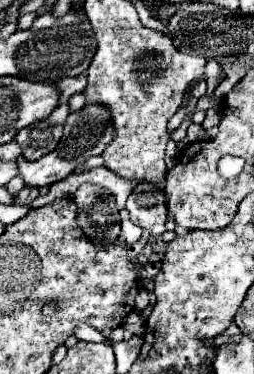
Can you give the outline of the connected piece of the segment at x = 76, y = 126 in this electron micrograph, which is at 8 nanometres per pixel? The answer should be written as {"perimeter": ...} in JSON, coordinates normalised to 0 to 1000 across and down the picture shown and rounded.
{"perimeter":[[[335,281],[327,291],[280,302],[256,324],[248,340],[248,366],[224,388],[217,404],[201,404],[193,414],[146,425],[146,430],[106,430],[98,420],[75,420],[75,473],[98,484],[98,495],[114,500],[177,500],[201,495],[248,473],[264,473],[311,436],[327,436],[343,420],[358,414],[398,414],[413,388],[445,372],[445,329],[437,329],[437,307],[413,286],[398,281]]]}

